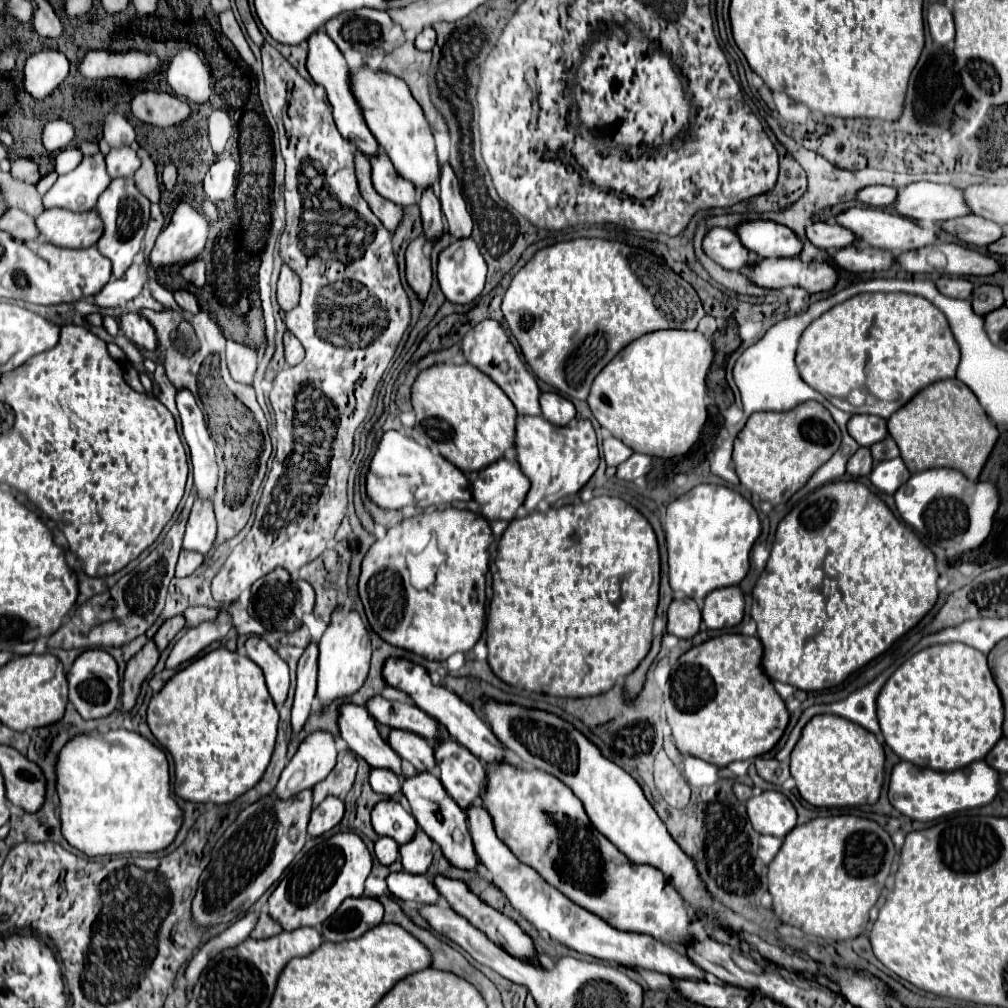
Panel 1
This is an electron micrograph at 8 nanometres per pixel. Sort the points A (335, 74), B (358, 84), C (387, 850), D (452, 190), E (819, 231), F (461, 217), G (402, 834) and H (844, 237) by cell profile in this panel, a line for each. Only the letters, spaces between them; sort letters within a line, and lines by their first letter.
A
B
C
D F
E H
G

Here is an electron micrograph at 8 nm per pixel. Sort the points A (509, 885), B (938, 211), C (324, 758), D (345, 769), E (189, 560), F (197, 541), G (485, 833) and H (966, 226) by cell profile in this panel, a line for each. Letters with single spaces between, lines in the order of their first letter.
A G
B
C
D
E
F
H

